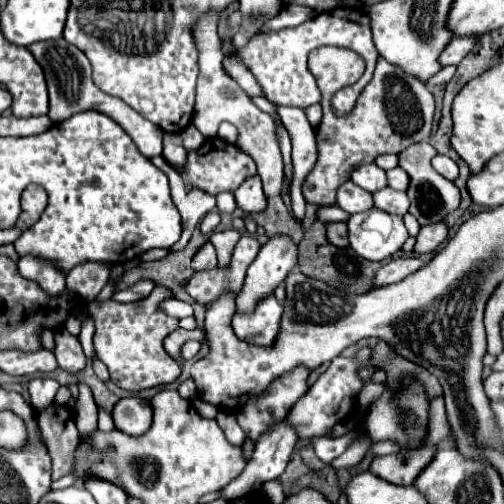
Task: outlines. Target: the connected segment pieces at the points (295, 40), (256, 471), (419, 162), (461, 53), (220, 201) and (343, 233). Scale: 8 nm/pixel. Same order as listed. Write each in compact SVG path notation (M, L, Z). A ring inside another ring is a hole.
M337 7L327 13L319 13L307 23L301 23L297 27L285 27L281 31L269 31L263 35L253 35L247 41L247 69L253 73L255 81L259 83L263 97L269 99L275 105L291 105L291 107L309 107L313 103L321 101L321 91L307 69L307 57L313 49L321 45L335 45L335 47L347 47L359 53L365 59L365 73L363 77L353 83L351 87L343 87L339 93L335 93L335 99L339 103L339 109L335 109L339 115L345 115L353 109L359 93L363 87L371 81L375 63L379 59L379 53L375 49L373 37L371 37L371 19L361 9L345 9Z
M287 417L277 421L257 439L253 459L243 469L243 473L223 489L221 497L225 497L227 501L235 501L245 497L251 491L253 483L277 479L285 471L297 441L299 435L295 435L295 427L287 423Z
M427 141L415 143L415 145L407 147L403 153L399 153L399 167L403 167L411 177L411 185L407 189L407 195L411 199L409 213L419 221L419 225L435 225L439 221L445 221L447 215L459 207L459 201L461 201L457 185L453 181L441 177L431 167L431 159L435 155L437 155L437 151Z
M461 35L461 37L453 37L449 41L449 45L445 47L445 51L441 53L439 61L443 67L447 65L457 65L479 41L479 35Z
M222 192L216 196L216 206L219 207L221 213L233 213L235 211L235 199L233 192Z
M329 223L327 225L327 239L335 247L349 247L347 223Z

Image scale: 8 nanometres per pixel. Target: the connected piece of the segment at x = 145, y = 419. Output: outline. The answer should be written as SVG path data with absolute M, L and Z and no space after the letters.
M141 397L119 399L111 411L115 427L127 435L143 435L151 427L151 401Z

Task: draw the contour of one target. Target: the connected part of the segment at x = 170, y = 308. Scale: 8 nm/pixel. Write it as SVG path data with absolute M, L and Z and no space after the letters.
M167 299L167 301L163 301L161 303L161 307L163 307L163 311L167 313L167 315L175 315L175 317L189 317L189 315L193 315L193 307L189 305L189 303L185 303L185 301L177 301L177 299Z

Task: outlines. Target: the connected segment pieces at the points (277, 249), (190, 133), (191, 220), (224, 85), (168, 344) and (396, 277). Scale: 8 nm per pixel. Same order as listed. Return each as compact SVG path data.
M279 235L269 239L247 269L247 277L237 295L237 313L251 313L259 299L273 295L273 289L283 283L295 263L297 245L289 237Z
M189 125L187 129L183 129L181 139L183 139L183 147L185 147L187 151L199 149L199 145L205 141L205 137L203 137L203 135L199 135L199 131L197 131L193 125Z
M191 189L187 197L173 197L173 203L175 203L175 207L179 209L179 213L183 217L183 235L171 247L171 251L177 251L177 249L183 249L187 245L193 229L215 207L215 197L213 195L207 195L205 191Z
M207 13L195 25L195 39L197 39L197 47L199 47L198 63L201 71L199 71L197 79L192 124L205 137L215 137L221 121L229 121L229 123L237 125L239 136L236 145L255 161L258 175L261 178L263 189L265 189L265 195L275 197L281 193L284 178L284 164L283 159L281 159L281 151L279 151L279 143L277 143L277 135L275 135L275 121L271 119L271 115L263 113L251 101L251 97L223 69L223 57L225 55L219 49L221 39L217 35L219 19L221 19L219 13L217 15Z
M177 329L177 331L173 331L173 333L165 339L165 351L167 351L171 357L175 357L179 363L185 361L185 359L181 357L181 347L183 347L183 343L185 343L187 339L195 339L207 343L205 331L199 329Z
M399 257L389 261L387 265L383 265L373 279L373 287L385 287L385 285L393 285L403 281L407 275L415 273L419 267L423 265L423 261L419 261L417 257Z

